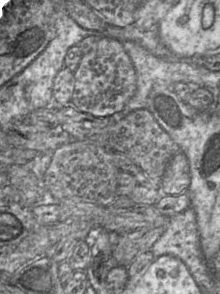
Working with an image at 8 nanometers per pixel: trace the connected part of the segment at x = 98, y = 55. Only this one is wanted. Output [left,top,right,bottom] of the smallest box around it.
[69,34,134,117]

